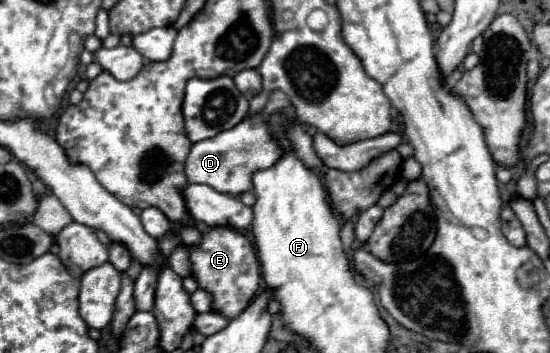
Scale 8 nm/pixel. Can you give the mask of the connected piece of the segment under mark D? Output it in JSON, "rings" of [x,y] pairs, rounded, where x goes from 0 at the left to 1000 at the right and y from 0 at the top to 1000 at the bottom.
{"rings":[[[475,329],[445,334],[420,368],[405,368],[387,391],[355,402],[336,459],[336,499],[351,521],[376,521],[395,544],[435,555],[460,533],[460,516],[456,516],[460,487],[496,470],[507,442],[511,442],[511,419],[489,385],[482,334]]]}

